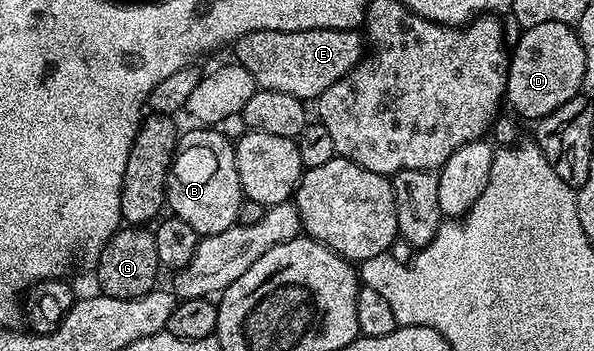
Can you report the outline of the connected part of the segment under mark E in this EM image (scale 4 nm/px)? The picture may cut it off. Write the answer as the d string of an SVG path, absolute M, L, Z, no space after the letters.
M358 29L353 30L302 30L277 32L254 30L235 39L234 61L253 76L256 87L273 92L289 92L304 100L318 100L325 88L333 88L337 80L346 76L363 59L365 38Z

